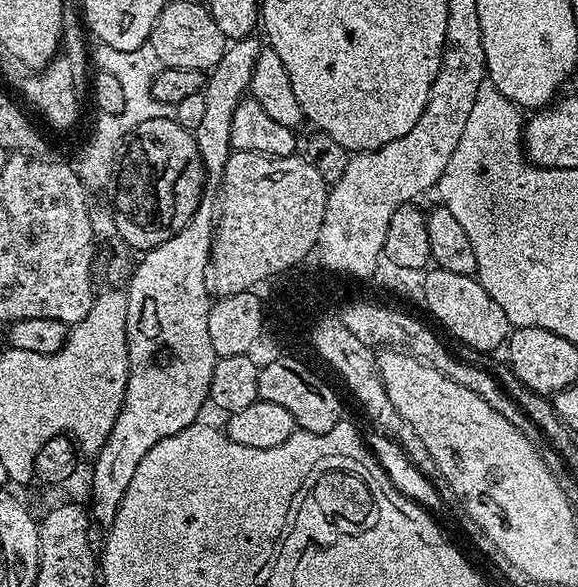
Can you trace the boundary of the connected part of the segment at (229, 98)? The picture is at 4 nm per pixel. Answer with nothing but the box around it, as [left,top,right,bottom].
[193,34,261,177]

